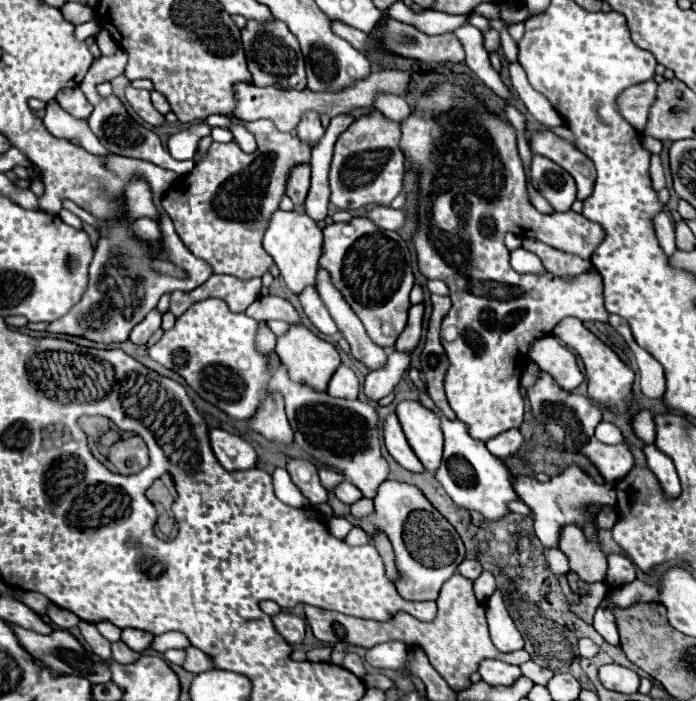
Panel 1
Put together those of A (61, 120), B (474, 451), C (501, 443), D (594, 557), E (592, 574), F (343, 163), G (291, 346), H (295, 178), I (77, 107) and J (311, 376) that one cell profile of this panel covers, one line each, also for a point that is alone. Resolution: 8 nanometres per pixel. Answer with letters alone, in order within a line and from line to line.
A
B
C
D E
F
G J
H
I

